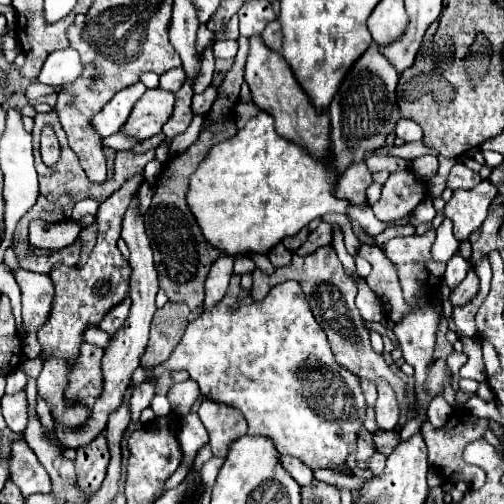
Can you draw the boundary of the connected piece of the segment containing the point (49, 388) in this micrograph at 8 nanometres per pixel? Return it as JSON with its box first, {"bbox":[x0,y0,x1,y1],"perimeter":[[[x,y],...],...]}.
{"bbox":[37,176,143,428],"perimeter":[[[135,176],[127,180],[117,192],[113,192],[105,202],[99,204],[99,212],[96,214],[99,232],[97,232],[95,248],[89,252],[87,262],[83,266],[57,264],[49,274],[55,286],[55,298],[53,298],[49,318],[45,320],[43,328],[37,330],[37,340],[43,348],[41,354],[45,354],[43,370],[37,378],[37,396],[47,402],[53,420],[63,422],[67,428],[81,428],[81,424],[89,420],[89,412],[91,412],[89,406],[65,398],[67,374],[69,368],[75,366],[75,360],[79,356],[79,346],[85,342],[85,332],[89,326],[99,326],[101,320],[105,318],[105,312],[109,312],[109,308],[121,304],[121,300],[129,296],[131,268],[129,262],[119,252],[117,240],[121,232],[121,216],[125,214],[127,204],[141,182],[143,176]]]}

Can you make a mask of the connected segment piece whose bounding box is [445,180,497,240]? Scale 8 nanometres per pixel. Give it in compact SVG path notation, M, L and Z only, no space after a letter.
M487 180L479 182L471 190L453 192L453 198L445 204L445 216L453 222L453 234L457 240L467 240L481 228L495 194L495 186Z

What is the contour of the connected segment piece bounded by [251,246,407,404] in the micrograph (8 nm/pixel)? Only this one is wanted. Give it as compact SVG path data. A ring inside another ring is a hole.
M333 246L319 248L317 252L313 252L309 256L293 254L291 264L277 268L273 274L265 274L265 272L255 268L253 270L253 288L251 288L253 300L255 302L259 300L259 290L271 290L275 284L281 284L283 280L297 280L301 284L315 320L323 326L323 330L329 338L335 360L339 364L343 364L345 368L349 368L361 380L369 380L369 382L385 380L395 390L397 400L401 404L401 400L405 400L405 392L407 392L404 381L387 366L383 356L373 350L373 346L369 342L369 330L365 328L365 322L363 322L363 318L361 318L361 314L355 306L357 286L355 286L353 280L349 280L343 274L343 264L339 262Z

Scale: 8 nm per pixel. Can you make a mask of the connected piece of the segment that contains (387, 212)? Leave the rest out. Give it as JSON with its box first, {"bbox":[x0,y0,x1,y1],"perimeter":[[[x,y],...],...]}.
{"bbox":[373,170,427,222],"perimeter":[[[413,170],[393,172],[383,184],[381,198],[373,204],[373,212],[381,222],[391,222],[387,218],[399,220],[411,216],[415,206],[425,198],[427,186]]]}

